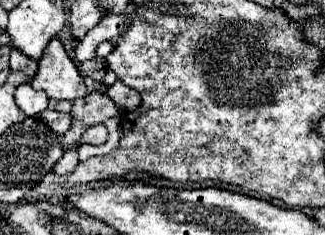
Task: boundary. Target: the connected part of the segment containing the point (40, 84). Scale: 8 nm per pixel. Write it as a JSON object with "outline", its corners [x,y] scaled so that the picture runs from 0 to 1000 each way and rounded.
{"outline":[[[163,166],[120,251],[120,302],[95,345],[102,379],[138,387],[163,430],[231,430],[268,404],[255,328],[243,319],[231,268],[200,226],[182,166]]]}

